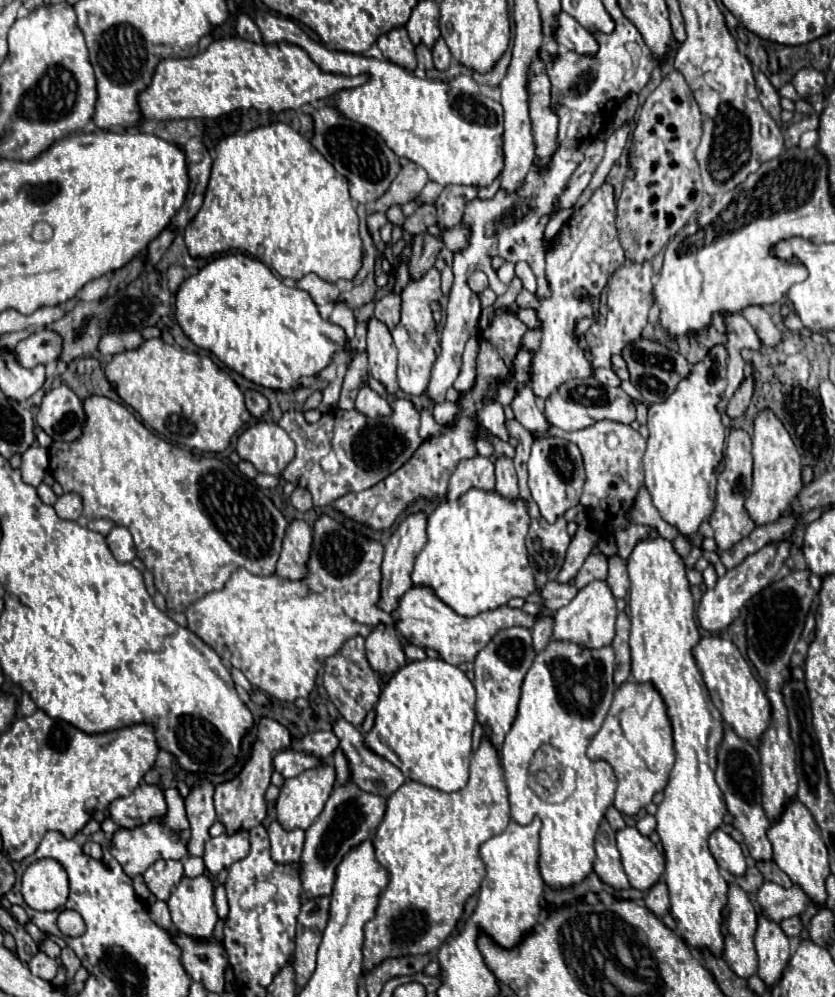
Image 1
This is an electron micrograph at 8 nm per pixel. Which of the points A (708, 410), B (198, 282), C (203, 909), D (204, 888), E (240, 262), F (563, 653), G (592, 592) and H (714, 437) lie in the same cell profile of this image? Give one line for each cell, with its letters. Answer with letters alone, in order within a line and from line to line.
A H
B E
C D
F
G

